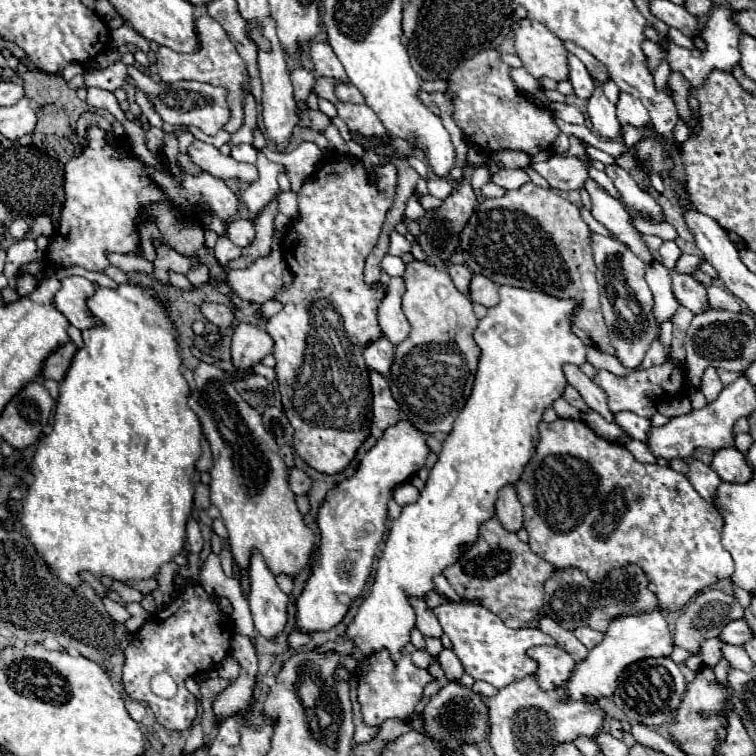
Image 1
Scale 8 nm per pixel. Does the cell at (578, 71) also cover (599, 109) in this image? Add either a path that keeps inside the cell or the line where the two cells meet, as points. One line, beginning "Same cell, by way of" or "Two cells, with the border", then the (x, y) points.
Two cells, with the border (587, 101), (587, 99), (590, 98), (590, 96), (592, 95), (592, 92), (595, 90), (595, 86), (592, 82), (591, 75)

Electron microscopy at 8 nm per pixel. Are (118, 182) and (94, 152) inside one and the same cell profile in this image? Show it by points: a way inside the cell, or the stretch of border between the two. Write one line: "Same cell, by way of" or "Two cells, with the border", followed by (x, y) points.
Same cell, by way of (108, 169)

